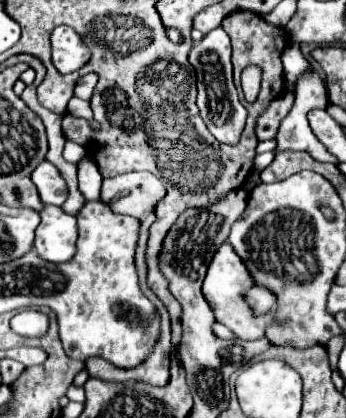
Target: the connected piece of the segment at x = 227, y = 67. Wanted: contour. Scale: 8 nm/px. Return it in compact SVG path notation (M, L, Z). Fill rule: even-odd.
M219 27L209 31L203 41L199 41L189 53L189 63L197 73L197 107L199 115L205 121L207 129L221 143L235 145L241 131L245 129L247 109L241 105L237 97L237 89L233 85L233 67L231 67L231 43L229 35Z

